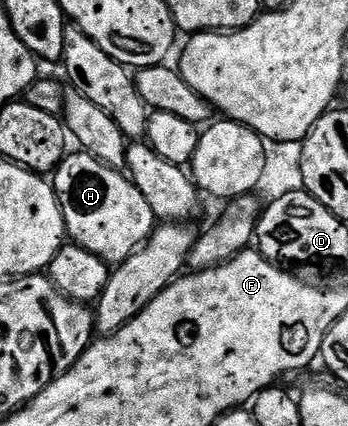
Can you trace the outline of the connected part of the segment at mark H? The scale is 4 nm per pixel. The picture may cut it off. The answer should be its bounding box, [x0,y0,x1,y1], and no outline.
[52,150,156,264]

